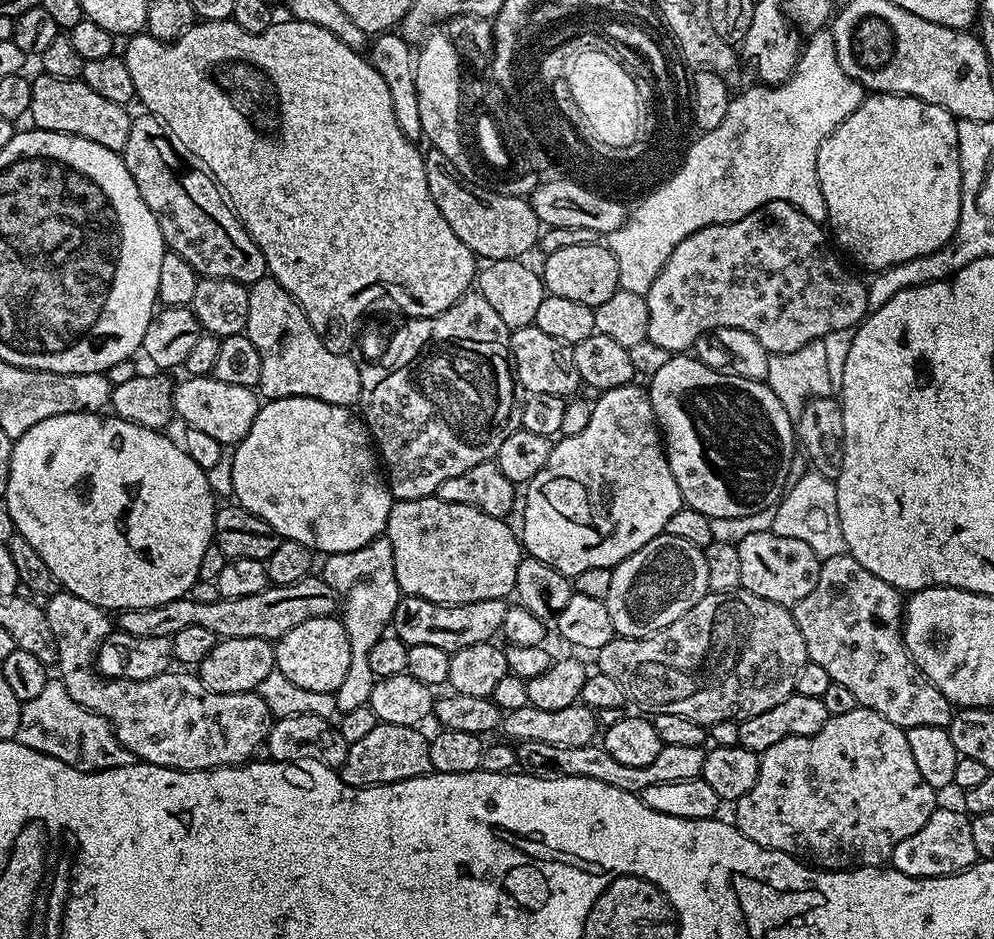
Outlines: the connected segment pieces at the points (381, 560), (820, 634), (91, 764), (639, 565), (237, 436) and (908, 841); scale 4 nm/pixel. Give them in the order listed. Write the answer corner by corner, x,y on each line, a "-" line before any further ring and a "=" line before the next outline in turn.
387,535
377,537
374,542
349,552
333,552
325,555
322,579
330,590
336,592
339,611
344,611
342,623
346,638
350,638
350,666
342,686
334,693
336,711
343,714
358,710
358,706
368,706
368,699
374,690
377,677
370,670
370,650
389,631
392,615
402,595
398,578
394,574
394,546
390,546
=
845,554
821,563
814,590
791,605
790,611
802,630
809,661
822,666
832,683
846,686
859,707
874,710
886,722
905,730
914,726
947,728
954,706
930,683
904,645
904,605
897,588
=
59,678
49,679
47,686
36,697
21,703
15,739
30,746
30,750
50,754
50,758
58,758
66,762
66,766
74,766
83,772
101,772
130,766
134,762
132,752
118,742
108,720
74,702
=
661,534
612,569
610,594
606,601
610,622
616,636
637,640
670,626
674,618
682,618
682,614
686,614
686,610
708,591
704,549
682,538
=
211,375
188,376
181,384
175,385
172,394
175,415
179,419
181,416
187,427
202,430
210,434
210,438
218,438
218,442
225,446
235,446
250,434
250,426
254,426
260,405
261,401
253,389
230,386
230,382
218,382
=
937,807
936,811
926,818
926,826
918,830
918,834
910,834
894,846
890,864
902,874
918,878
934,878
935,876
953,876
965,872
977,863
974,841
970,831
970,819
963,811
955,812
952,808

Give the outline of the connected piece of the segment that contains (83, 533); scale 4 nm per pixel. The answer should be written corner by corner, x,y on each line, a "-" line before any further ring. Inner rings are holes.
75,412
74,414
58,414
54,418
46,418
38,422
38,426
30,426
26,434
22,434
12,445
8,485
2,494
2,502
8,507
10,518
14,522
17,533
38,552
43,562
50,568
63,591
74,594
78,598
86,598
86,602
94,602
94,606
105,610
123,610
125,608
149,608
162,606
166,602
185,599
196,581
200,579
202,554
213,544
212,531
216,521
217,497
213,496
208,481
208,473
190,454
186,454
179,443
164,436
163,431
138,426
134,422
126,422
115,414
98,412

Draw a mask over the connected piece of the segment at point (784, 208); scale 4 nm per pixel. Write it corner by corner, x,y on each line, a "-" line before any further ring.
781,200
770,202
750,214
746,214
746,218
738,218
738,222
715,224
709,228
698,230
694,234
690,234
684,238
674,248
674,254
670,254
666,266
662,268
658,274
658,278
654,278
654,282
650,286
646,297
649,308
647,343
649,345
653,344
656,348
661,348
664,354
684,354
695,345
696,340
702,334
713,332
716,328
737,328
738,330
746,330
746,334
754,334
754,338
758,338
758,342
762,342
762,346
771,354
796,351
800,347
806,346
807,343
814,342
815,340
823,340
826,334
830,334
834,330
855,329
856,325
870,311
868,306
868,284
865,281
860,281
836,257
835,251
837,252
837,249
834,247
829,233
825,231
822,225
810,218
806,218
806,214
802,214
802,210
798,210
794,205
787,204

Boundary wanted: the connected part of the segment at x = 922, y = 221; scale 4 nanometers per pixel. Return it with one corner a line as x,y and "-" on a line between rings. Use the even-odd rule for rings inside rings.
877,92
865,95
858,110
854,110
854,114
850,114
850,118
846,118
846,122
837,126
822,142
822,146
818,150
816,173
822,190
822,198
826,202
828,211
827,227
830,229
835,243
841,249
844,247
862,267
872,268
873,273
883,272
885,268
893,268
902,262
929,256
947,249
951,245
954,234
958,230
960,211
962,210
962,170
960,169
960,147
958,146
956,121
957,117
937,104
931,104
913,96
898,96
894,92

